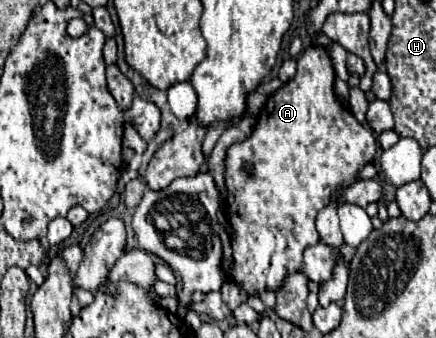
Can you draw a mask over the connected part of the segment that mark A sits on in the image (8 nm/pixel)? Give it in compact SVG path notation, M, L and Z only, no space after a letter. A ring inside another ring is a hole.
M316 46L306 48L306 50L302 52L302 56L298 58L298 72L296 72L296 76L294 76L290 82L286 82L278 92L274 92L274 94L268 98L264 110L260 112L260 116L258 116L258 120L256 120L256 132L252 132L252 136L250 136L248 140L244 140L244 144L234 144L232 148L228 148L228 154L226 154L226 190L228 190L228 194L226 194L224 210L226 210L228 224L230 224L230 228L232 228L232 238L230 238L232 262L228 262L226 256L222 256L220 268L222 268L222 272L226 274L226 278L232 280L232 282L236 282L236 284L240 284L248 296L258 296L260 290L280 290L282 284L284 284L284 280L286 280L286 276L296 274L296 272L302 270L302 252L304 252L304 248L310 246L310 244L318 244L318 242L320 242L320 236L318 236L318 230L316 230L316 216L330 204L330 200L332 200L334 194L342 192L342 190L348 188L350 184L354 184L354 182L358 180L360 170L362 170L368 162L372 162L374 156L376 156L376 138L374 138L372 130L364 128L364 126L352 116L352 112L350 112L348 108L344 110L342 102L338 100L338 96L336 96L336 92L334 92L334 78L336 78L336 72L334 72L334 66L332 66L332 60L330 60L328 52L326 52L324 48L316 48ZM246 162L254 164L254 174L252 174L252 176L246 176L244 170L242 170L242 166L244 166Z

